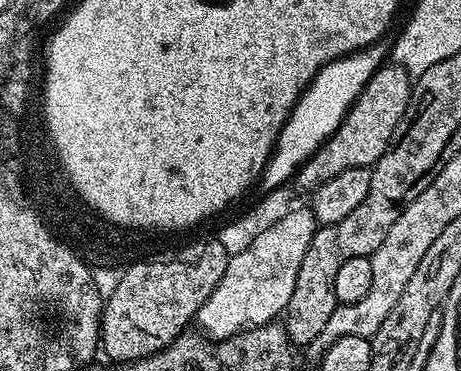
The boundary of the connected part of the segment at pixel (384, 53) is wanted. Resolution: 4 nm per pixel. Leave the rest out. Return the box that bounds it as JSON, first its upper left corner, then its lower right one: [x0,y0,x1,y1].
[260,38,391,189]

